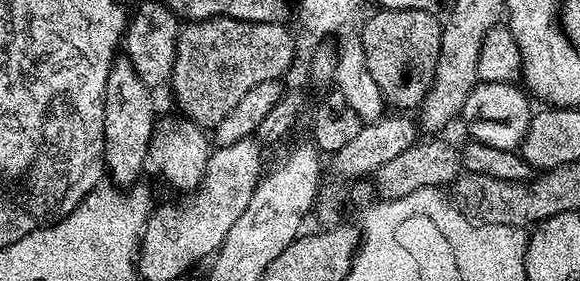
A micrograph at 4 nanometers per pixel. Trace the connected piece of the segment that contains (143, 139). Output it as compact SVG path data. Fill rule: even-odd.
M115 56L104 87L104 165L115 186L131 186L142 171L142 160L147 160L150 138L156 131L154 97L150 93L151 86L136 75L129 58Z

